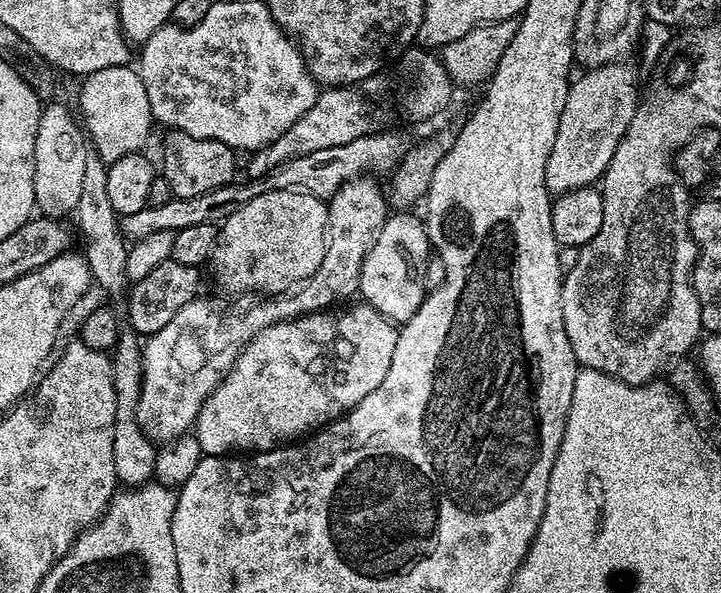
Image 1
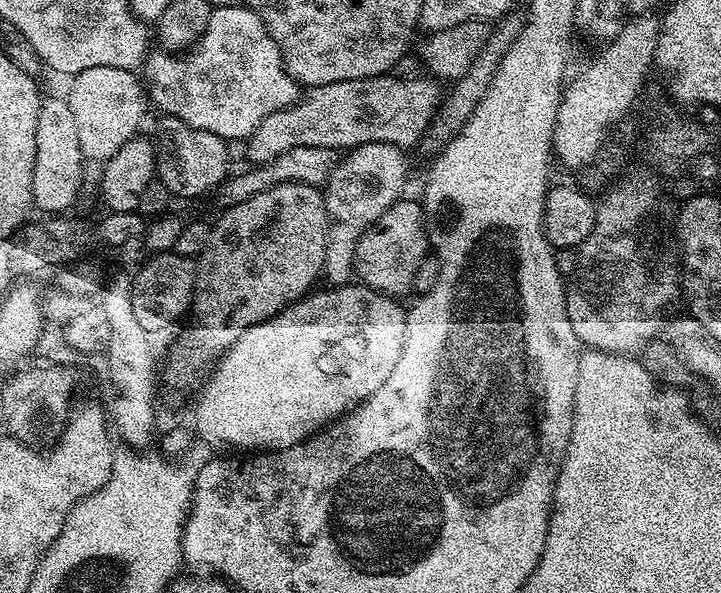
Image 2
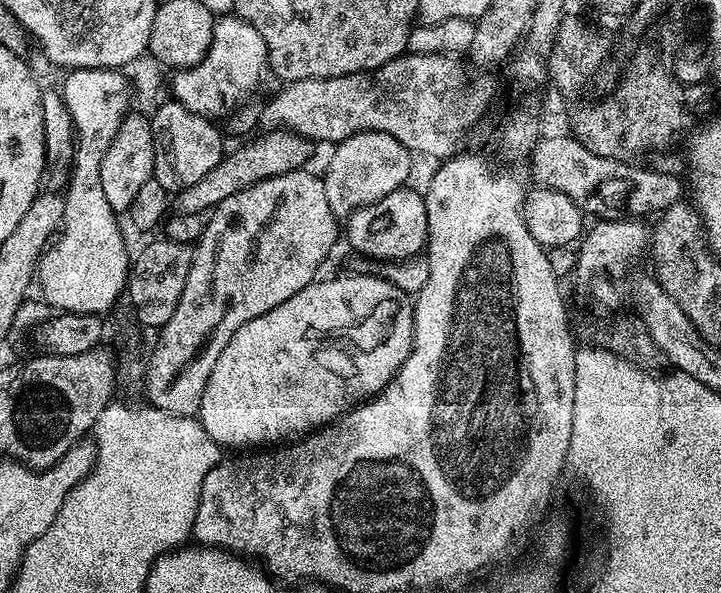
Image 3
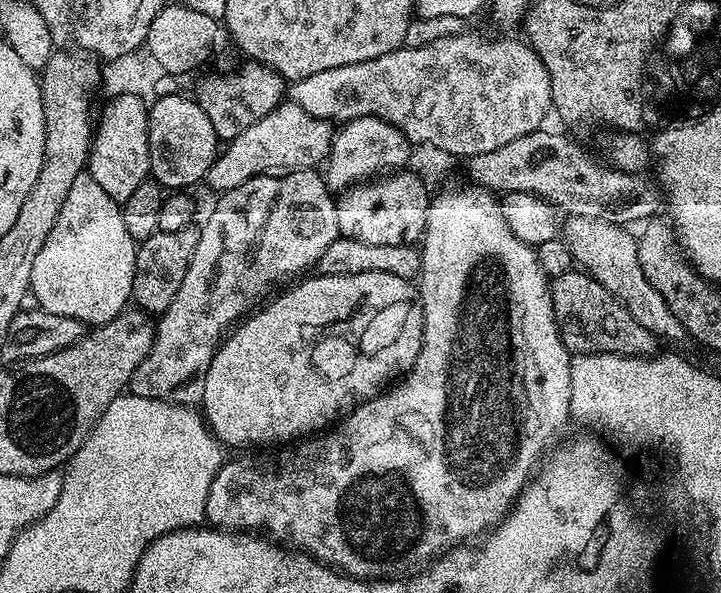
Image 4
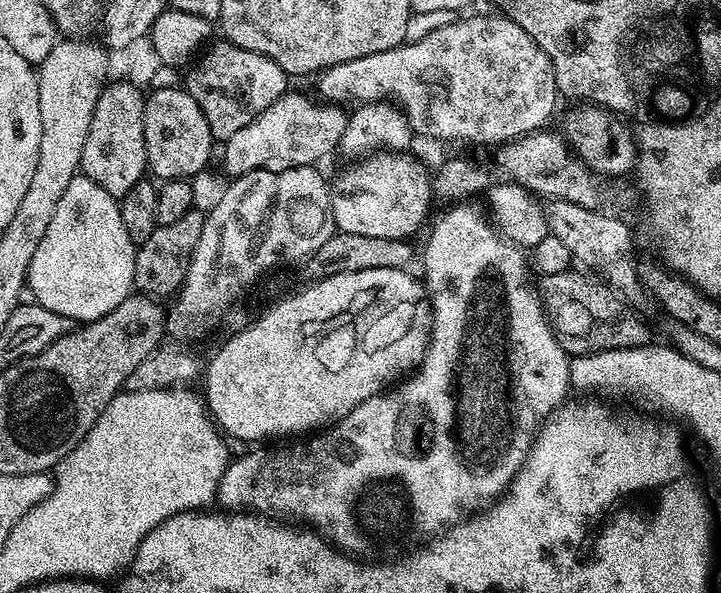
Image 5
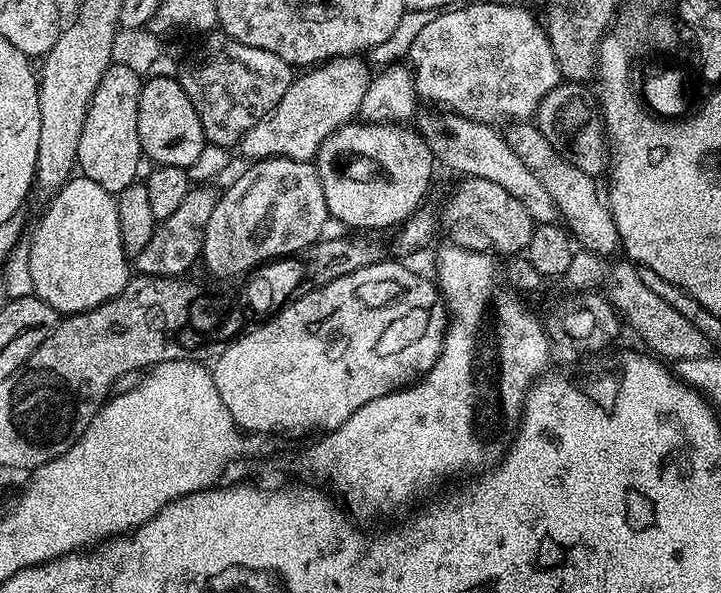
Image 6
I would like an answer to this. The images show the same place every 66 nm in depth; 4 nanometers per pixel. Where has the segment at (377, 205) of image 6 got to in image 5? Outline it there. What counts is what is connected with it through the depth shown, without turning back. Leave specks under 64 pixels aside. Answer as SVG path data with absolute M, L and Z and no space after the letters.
M380 150L369 155L360 165L356 172L348 176L340 184L338 190L332 192L332 213L337 229L346 234L362 234L373 238L390 238L407 241L424 224L428 216L428 208L433 207L432 179L430 168L420 160L408 156L404 150Z

